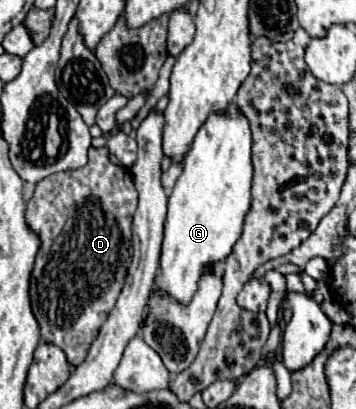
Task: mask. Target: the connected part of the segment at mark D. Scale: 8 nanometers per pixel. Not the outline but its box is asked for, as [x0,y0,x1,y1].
[27,148,137,366]

